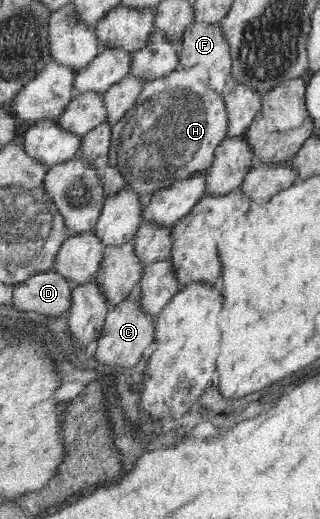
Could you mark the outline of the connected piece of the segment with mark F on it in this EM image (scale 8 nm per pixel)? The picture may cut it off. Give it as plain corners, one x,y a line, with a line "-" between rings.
195,22
180,44
180,68
202,67
210,77
209,86
221,91
232,75
232,47
221,23

